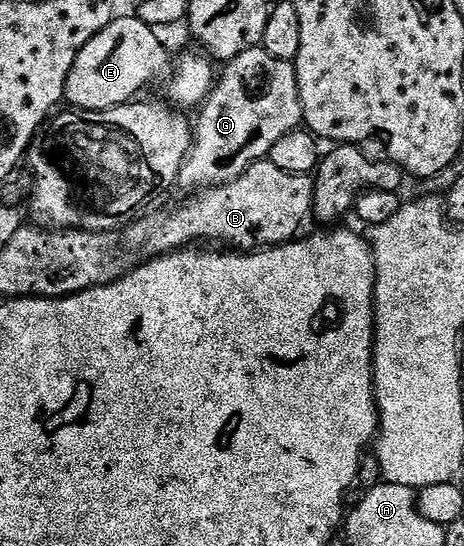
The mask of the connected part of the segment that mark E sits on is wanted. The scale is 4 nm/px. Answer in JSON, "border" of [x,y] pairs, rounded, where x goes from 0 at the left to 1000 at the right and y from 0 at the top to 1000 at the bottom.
{"border":[[[250,29],[183,86],[162,99],[162,114],[144,139],[140,185],[164,200],[241,200],[297,179],[323,148],[334,148],[360,126],[360,90],[328,48],[297,29]]]}

